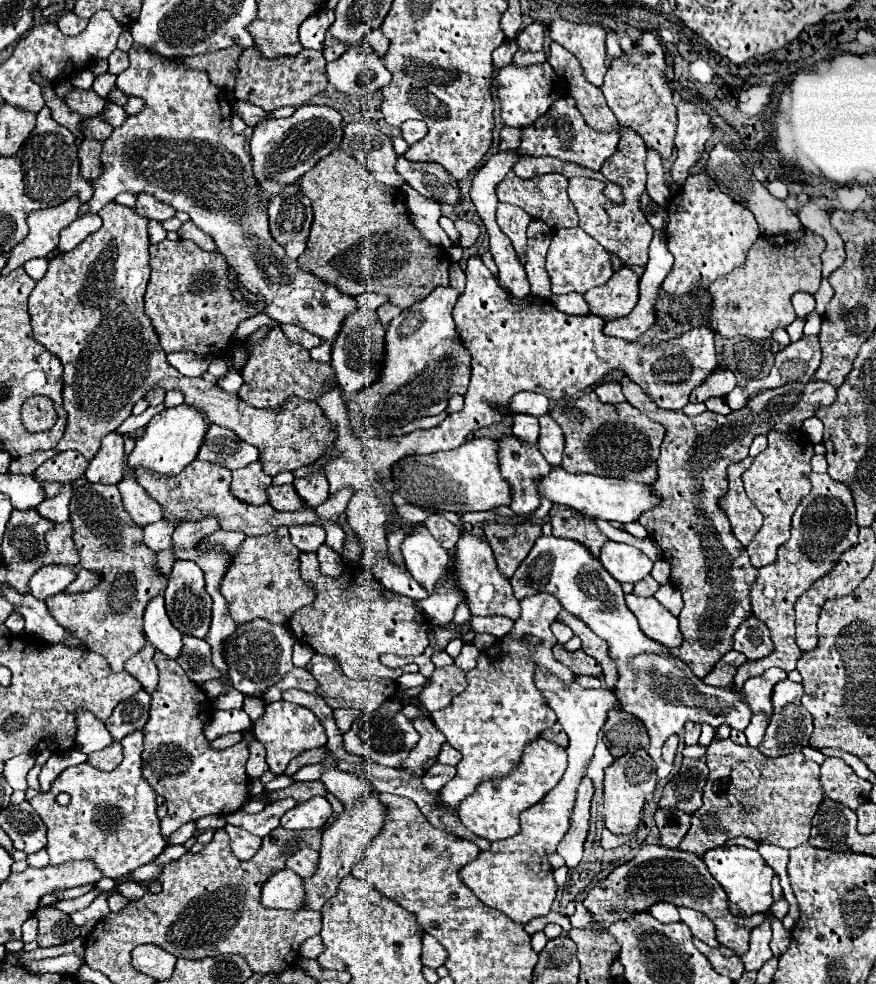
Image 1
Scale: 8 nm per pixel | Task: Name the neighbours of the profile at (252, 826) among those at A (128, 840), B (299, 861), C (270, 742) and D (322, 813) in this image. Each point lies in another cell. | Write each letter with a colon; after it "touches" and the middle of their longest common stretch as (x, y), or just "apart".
A: apart
B: apart
C: apart
D: touches (285, 813)

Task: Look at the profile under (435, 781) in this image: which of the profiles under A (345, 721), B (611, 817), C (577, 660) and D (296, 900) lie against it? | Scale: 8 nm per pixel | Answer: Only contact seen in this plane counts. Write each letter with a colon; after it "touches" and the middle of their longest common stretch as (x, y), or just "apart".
A: apart
B: apart
C: apart
D: apart

